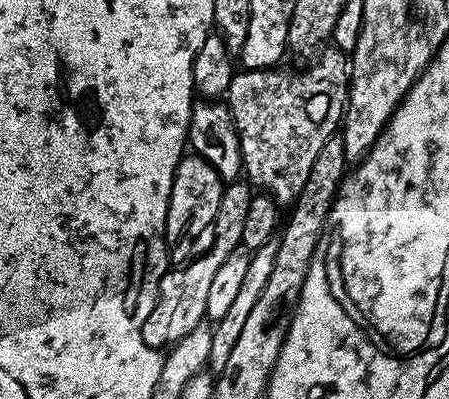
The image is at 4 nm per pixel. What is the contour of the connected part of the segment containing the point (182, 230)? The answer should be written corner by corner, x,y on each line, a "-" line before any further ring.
195,155
181,157
174,171
174,183
170,191
170,203
164,224
164,242
168,244
173,262
183,263
189,260
196,237
202,236
203,233
205,236
209,232
214,215
218,215
218,203
224,194
224,186
225,182
221,181
214,167
206,163
206,159

